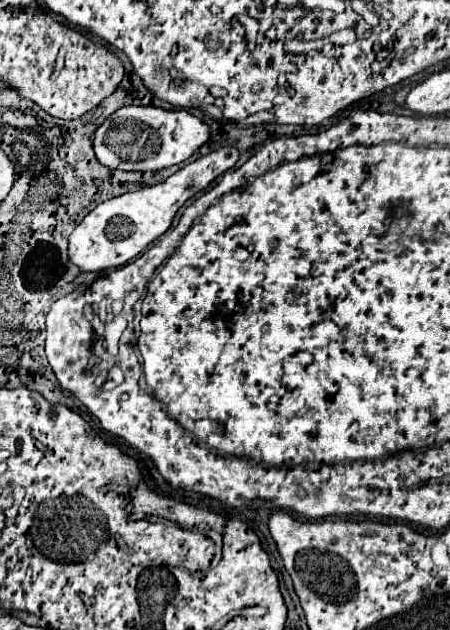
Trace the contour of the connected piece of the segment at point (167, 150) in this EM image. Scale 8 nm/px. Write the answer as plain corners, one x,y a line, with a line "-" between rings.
124,106
110,114
94,132
94,154
112,170
162,170
188,160
208,140
208,126
186,110

